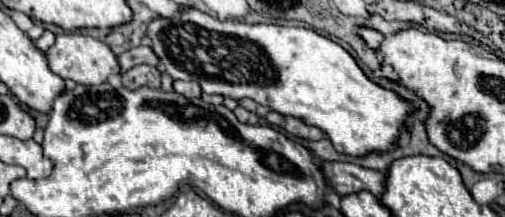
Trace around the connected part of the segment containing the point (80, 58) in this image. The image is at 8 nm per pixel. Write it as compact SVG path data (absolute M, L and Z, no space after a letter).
M81 33L57 35L55 45L45 55L47 55L49 67L55 75L59 75L61 79L73 79L75 83L81 83L81 85L101 85L109 79L109 75L121 73L117 57L109 49L109 45L95 37L81 35Z

